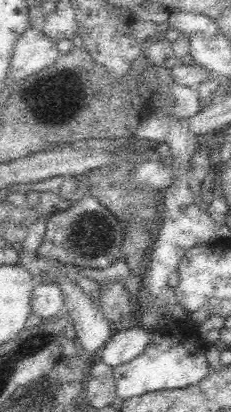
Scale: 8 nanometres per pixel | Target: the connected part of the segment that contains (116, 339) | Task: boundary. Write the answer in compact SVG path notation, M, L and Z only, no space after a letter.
M143 326L116 332L103 345L97 359L111 368L129 362L143 352L149 342L150 334L151 330Z

